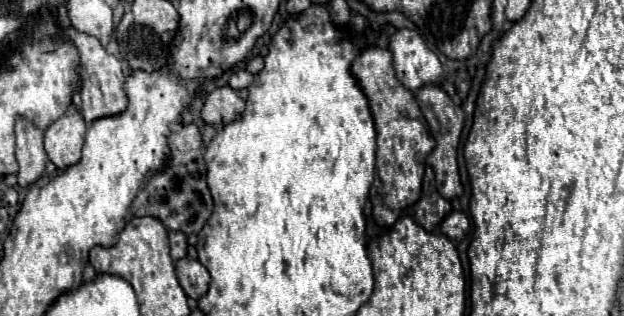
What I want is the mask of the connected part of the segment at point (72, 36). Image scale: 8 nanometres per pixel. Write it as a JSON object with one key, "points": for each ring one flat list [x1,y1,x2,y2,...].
{"points":[[68,27,64,31,64,37,68,37,70,41,74,41,74,45,80,51,82,63,80,63,80,73,82,73,82,89,80,89,80,97,82,97,82,117,84,121,90,125,96,119,102,117,114,117,118,113,122,113,126,109,126,93,124,93,124,73,120,67,120,61,106,53,106,49,100,45,100,41,92,35,86,33,78,33,76,29]]}

